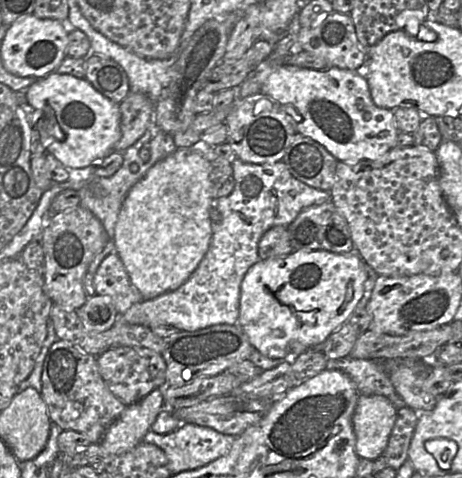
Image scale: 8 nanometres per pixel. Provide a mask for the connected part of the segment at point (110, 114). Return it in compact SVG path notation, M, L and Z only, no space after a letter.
M55 71L38 79L26 89L27 103L36 109L52 108L57 122L65 134L64 141L58 141L46 131L41 131L42 144L49 154L52 154L66 168L81 169L96 163L114 151L114 147L121 138L121 113L119 104L99 93L85 78L76 78L69 74Z

